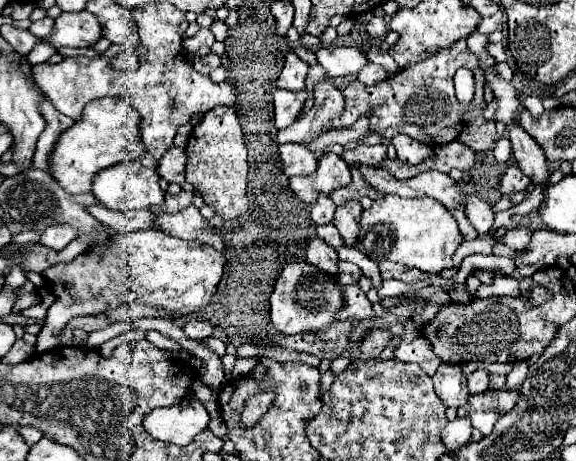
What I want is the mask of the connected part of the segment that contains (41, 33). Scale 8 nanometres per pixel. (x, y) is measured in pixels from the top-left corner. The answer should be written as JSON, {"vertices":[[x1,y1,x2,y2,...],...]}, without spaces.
{"vertices":[[46,17,46,19,42,19,42,21,32,23,32,25,30,25,30,31,32,31,32,35,36,35,38,39,44,39,44,37,52,31,52,19]]}

